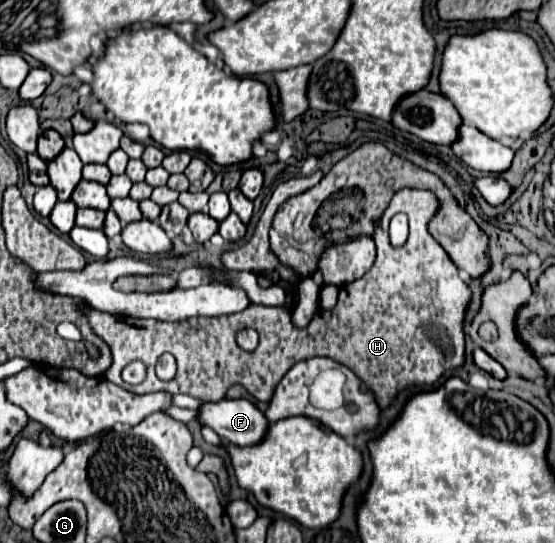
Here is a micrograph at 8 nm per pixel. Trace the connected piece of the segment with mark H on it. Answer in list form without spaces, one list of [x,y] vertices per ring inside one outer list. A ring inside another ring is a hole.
[[[401,189],[395,193],[373,231],[377,265],[365,277],[343,285],[337,305],[331,311],[317,311],[303,329],[293,325],[291,307],[285,305],[265,307],[251,303],[235,315],[221,315],[219,319],[189,317],[175,323],[85,309],[83,315],[89,319],[93,333],[111,349],[113,363],[103,373],[103,379],[137,395],[167,391],[185,393],[201,401],[223,399],[227,389],[239,383],[257,401],[269,401],[277,381],[295,363],[311,357],[329,357],[349,367],[381,407],[389,405],[405,387],[433,385],[447,369],[463,363],[463,315],[471,295],[449,255],[427,231],[433,211],[437,211],[437,199],[429,191]],[[395,213],[409,217],[409,239],[403,247],[389,245],[387,229]],[[243,327],[259,331],[259,345],[251,353],[239,349],[235,343],[235,333]],[[161,353],[171,353],[177,361],[177,375],[171,381],[161,381],[155,375],[155,361]],[[135,359],[147,367],[147,377],[139,387],[127,385],[121,379],[123,367]]]

